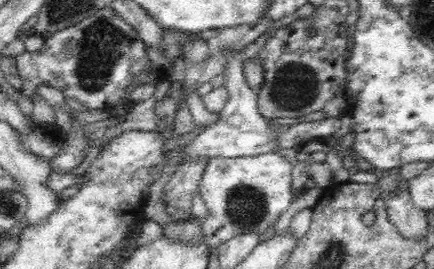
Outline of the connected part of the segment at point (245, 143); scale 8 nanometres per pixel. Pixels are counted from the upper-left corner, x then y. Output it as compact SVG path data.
M234 53L225 68L223 77L230 90L230 97L218 110L218 120L206 127L194 141L184 150L183 154L193 153L200 149L206 156L222 155L225 157L256 156L268 152L285 152L284 130L285 121L268 118L257 109L255 90L248 84L241 72L242 59Z

